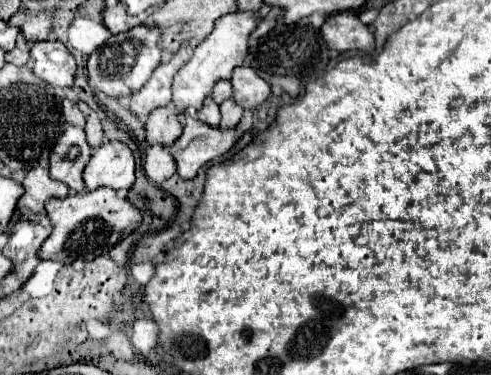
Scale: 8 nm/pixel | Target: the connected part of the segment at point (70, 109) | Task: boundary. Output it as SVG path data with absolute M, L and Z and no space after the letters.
M64 99L62 105L64 105L64 119L66 119L68 123L72 123L72 125L80 125L80 127L84 127L86 119L84 119L82 111L78 109L78 105L72 103L72 101L68 101L68 99Z

